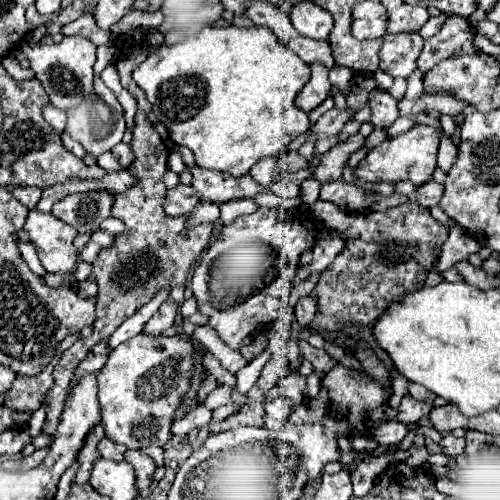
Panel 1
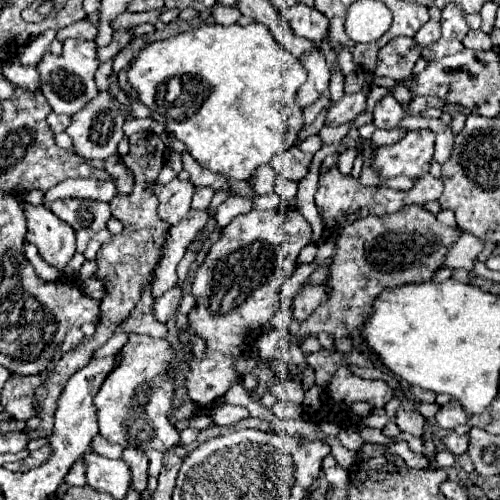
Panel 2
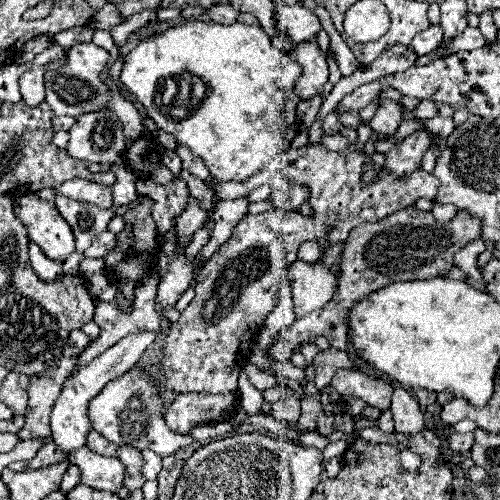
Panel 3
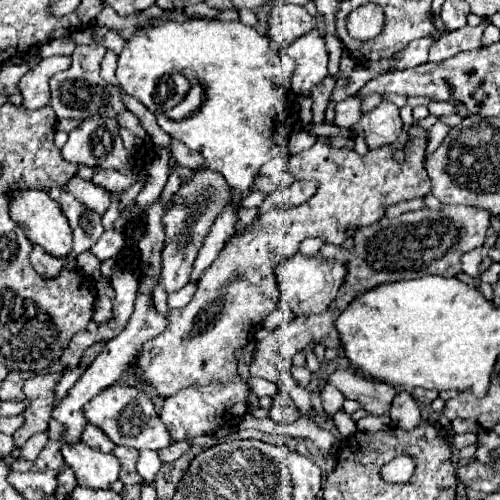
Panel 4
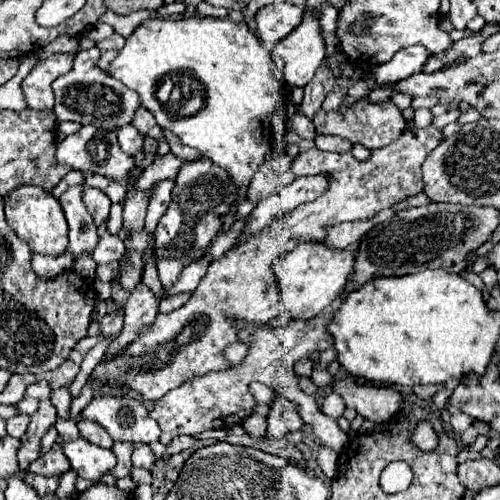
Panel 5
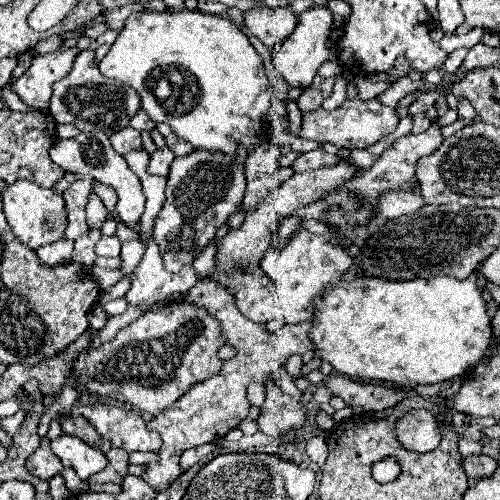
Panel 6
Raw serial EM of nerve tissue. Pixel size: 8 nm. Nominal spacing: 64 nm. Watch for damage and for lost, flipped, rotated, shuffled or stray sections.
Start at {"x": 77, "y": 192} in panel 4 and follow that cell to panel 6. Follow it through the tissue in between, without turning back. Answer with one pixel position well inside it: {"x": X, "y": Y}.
{"x": 96, "y": 213}

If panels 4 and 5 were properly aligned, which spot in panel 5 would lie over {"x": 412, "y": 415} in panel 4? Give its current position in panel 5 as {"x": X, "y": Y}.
{"x": 413, "y": 415}

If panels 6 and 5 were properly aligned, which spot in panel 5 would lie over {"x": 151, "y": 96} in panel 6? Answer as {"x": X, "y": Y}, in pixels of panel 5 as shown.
{"x": 155, "y": 99}

